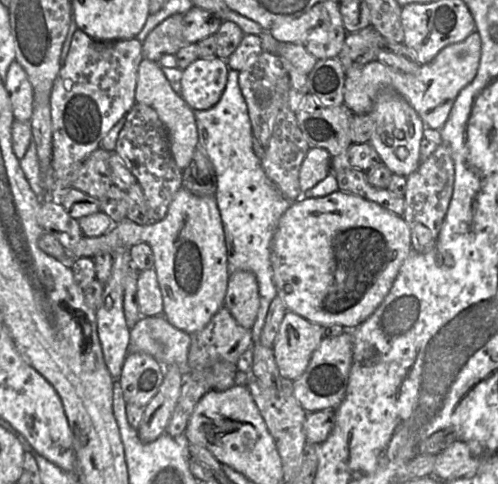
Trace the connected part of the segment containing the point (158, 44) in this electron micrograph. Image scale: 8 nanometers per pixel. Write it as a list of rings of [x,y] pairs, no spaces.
[[[175,14],[156,26],[142,42],[143,57],[159,62],[165,54],[176,54],[184,45],[183,15]]]

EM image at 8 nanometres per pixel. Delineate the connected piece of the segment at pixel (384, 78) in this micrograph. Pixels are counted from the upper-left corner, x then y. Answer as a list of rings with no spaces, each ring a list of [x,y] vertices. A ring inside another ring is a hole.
[[[477,31],[465,40],[443,48],[435,58],[415,73],[404,73],[378,60],[346,72],[344,104],[354,114],[368,113],[378,93],[389,89],[402,96],[417,112],[425,127],[440,130],[448,119],[460,91],[475,78],[481,57],[481,38]]]

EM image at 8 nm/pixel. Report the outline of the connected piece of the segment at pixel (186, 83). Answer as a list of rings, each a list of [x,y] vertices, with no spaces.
[[[197,58],[182,71],[181,97],[193,110],[210,109],[223,94],[228,71],[222,58]]]

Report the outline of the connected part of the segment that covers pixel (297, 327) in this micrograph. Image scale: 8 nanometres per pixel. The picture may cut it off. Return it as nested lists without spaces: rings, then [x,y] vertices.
[[[287,311],[280,324],[273,344],[275,362],[280,375],[284,379],[291,381],[298,379],[306,370],[313,352],[318,348],[323,337],[324,327],[313,323],[292,311]]]

